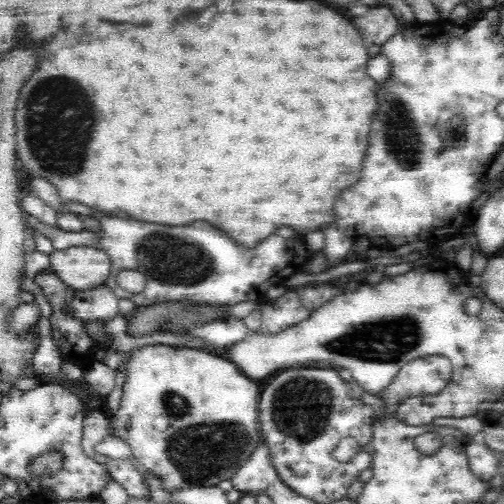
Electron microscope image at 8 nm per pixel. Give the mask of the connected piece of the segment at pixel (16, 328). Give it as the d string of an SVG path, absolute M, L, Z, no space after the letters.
M36 301L20 303L13 309L7 309L3 316L3 326L7 334L15 338L24 338L25 335L36 335L36 328L40 318L40 306Z

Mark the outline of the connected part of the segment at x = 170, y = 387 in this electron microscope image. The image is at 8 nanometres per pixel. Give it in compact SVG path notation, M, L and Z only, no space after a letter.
M154 344L126 352L126 361L122 365L126 367L126 380L122 386L123 395L118 410L108 415L112 427L111 432L120 440L126 441L131 448L132 458L138 459L152 475L155 475L155 478L160 480L163 491L166 491L168 495L172 496L174 492L193 486L209 487L217 485L222 480L231 480L244 461L252 456L254 448L262 441L258 420L258 402L261 390L256 382L246 378L246 375L224 356L212 356L202 350L192 350L192 348L170 348L164 344Z

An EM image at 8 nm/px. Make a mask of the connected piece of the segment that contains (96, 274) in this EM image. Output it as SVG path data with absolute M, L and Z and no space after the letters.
M69 246L55 250L49 259L51 271L75 292L101 287L110 272L109 253L96 246Z

